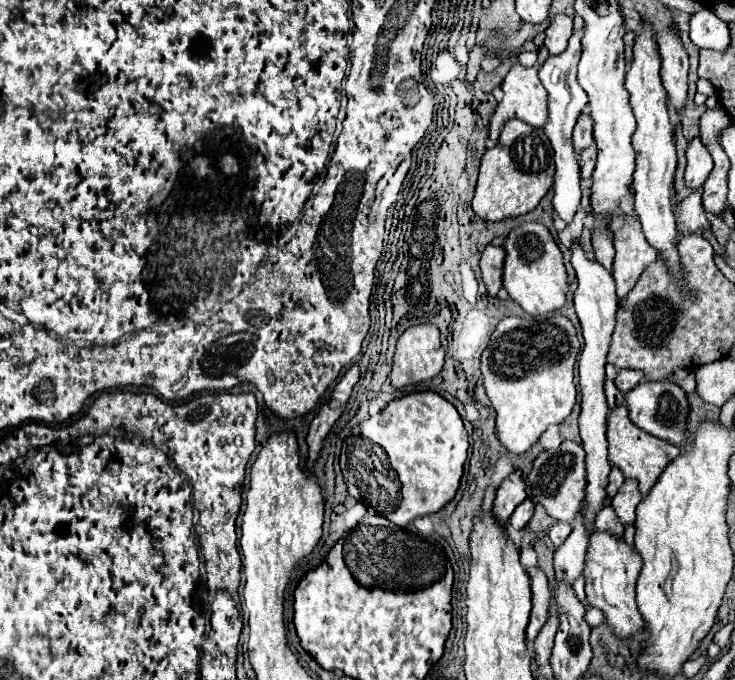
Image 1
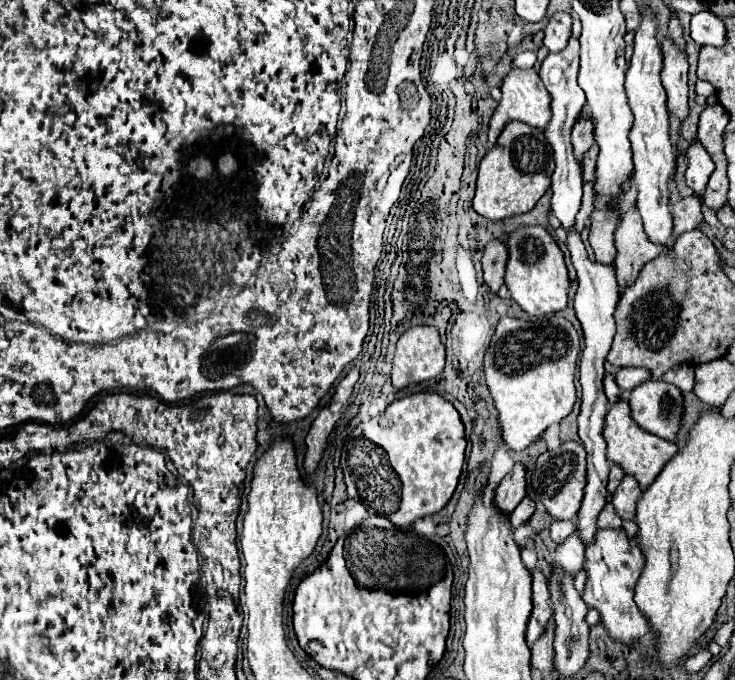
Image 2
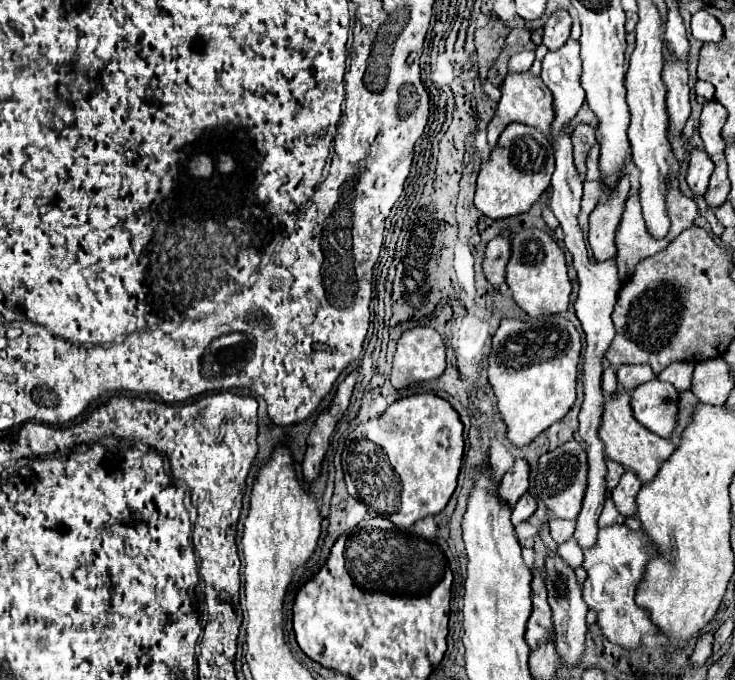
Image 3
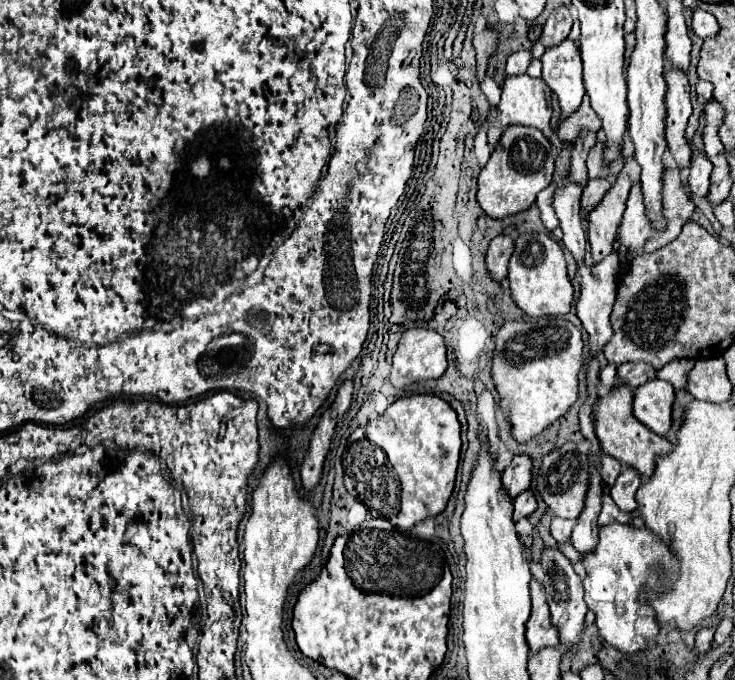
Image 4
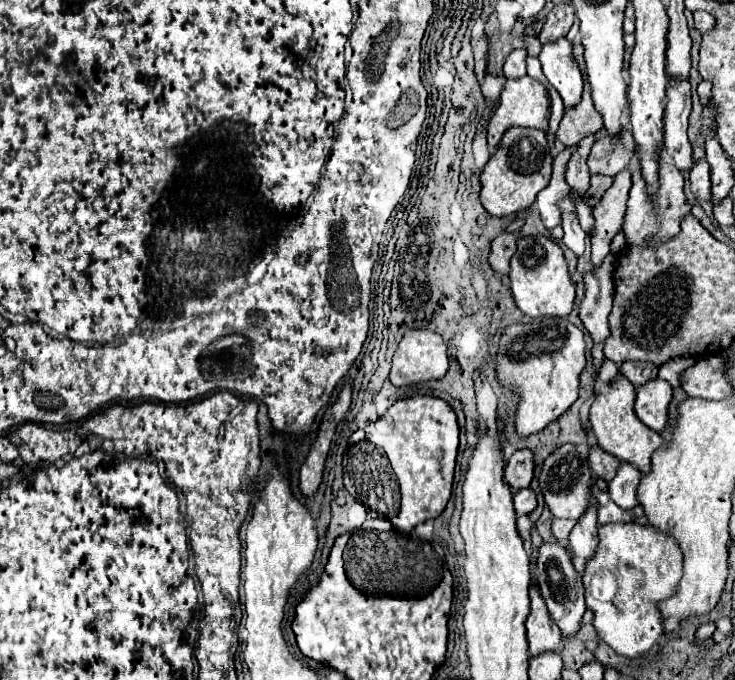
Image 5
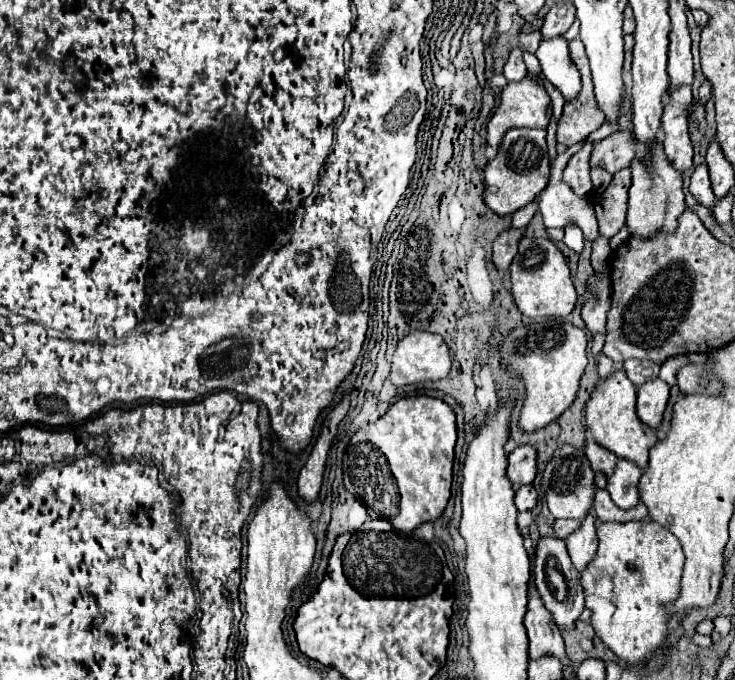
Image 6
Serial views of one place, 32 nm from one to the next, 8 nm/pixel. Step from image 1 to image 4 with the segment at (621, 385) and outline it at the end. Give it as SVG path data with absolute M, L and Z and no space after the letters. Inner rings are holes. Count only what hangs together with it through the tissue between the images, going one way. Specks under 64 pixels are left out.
M626 362L618 366L618 376L624 382L628 382L632 388L638 388L648 380L654 380L656 370L652 368L652 364L646 364L646 362Z

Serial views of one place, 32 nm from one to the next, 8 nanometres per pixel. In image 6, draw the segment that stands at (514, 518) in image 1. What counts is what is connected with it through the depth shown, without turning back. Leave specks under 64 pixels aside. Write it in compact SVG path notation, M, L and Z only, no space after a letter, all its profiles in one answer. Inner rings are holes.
M526 484L526 486L518 486L516 488L516 508L518 510L532 510L538 502L538 492L534 490L532 484Z

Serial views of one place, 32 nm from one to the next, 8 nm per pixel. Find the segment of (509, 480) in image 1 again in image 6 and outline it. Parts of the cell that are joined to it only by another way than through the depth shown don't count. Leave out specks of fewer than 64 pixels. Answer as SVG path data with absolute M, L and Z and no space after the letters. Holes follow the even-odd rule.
M530 444L516 446L508 456L508 478L512 484L528 484L534 480L538 470L536 448Z

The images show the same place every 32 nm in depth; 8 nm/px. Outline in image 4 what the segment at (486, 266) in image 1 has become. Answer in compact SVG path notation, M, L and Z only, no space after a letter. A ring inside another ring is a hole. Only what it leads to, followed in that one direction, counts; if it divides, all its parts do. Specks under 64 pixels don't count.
M500 234L490 242L490 248L486 254L486 266L488 266L494 280L500 282L502 278L506 278L508 260L510 260L512 252L514 252L514 238L512 236Z

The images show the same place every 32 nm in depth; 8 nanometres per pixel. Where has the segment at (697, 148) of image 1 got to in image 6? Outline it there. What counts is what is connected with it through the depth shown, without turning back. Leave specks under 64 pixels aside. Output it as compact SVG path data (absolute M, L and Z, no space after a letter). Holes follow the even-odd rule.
M706 164L694 168L692 180L690 180L690 192L696 198L696 202L706 206L706 208L712 208L716 204L716 196L714 196L712 188L710 188L710 176L708 176Z

